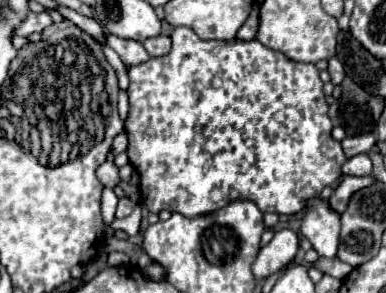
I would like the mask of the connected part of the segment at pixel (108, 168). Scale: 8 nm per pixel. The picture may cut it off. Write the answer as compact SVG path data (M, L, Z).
M107 160L105 164L99 166L97 178L99 178L107 188L115 188L115 186L119 184L119 168L117 168L111 160Z

